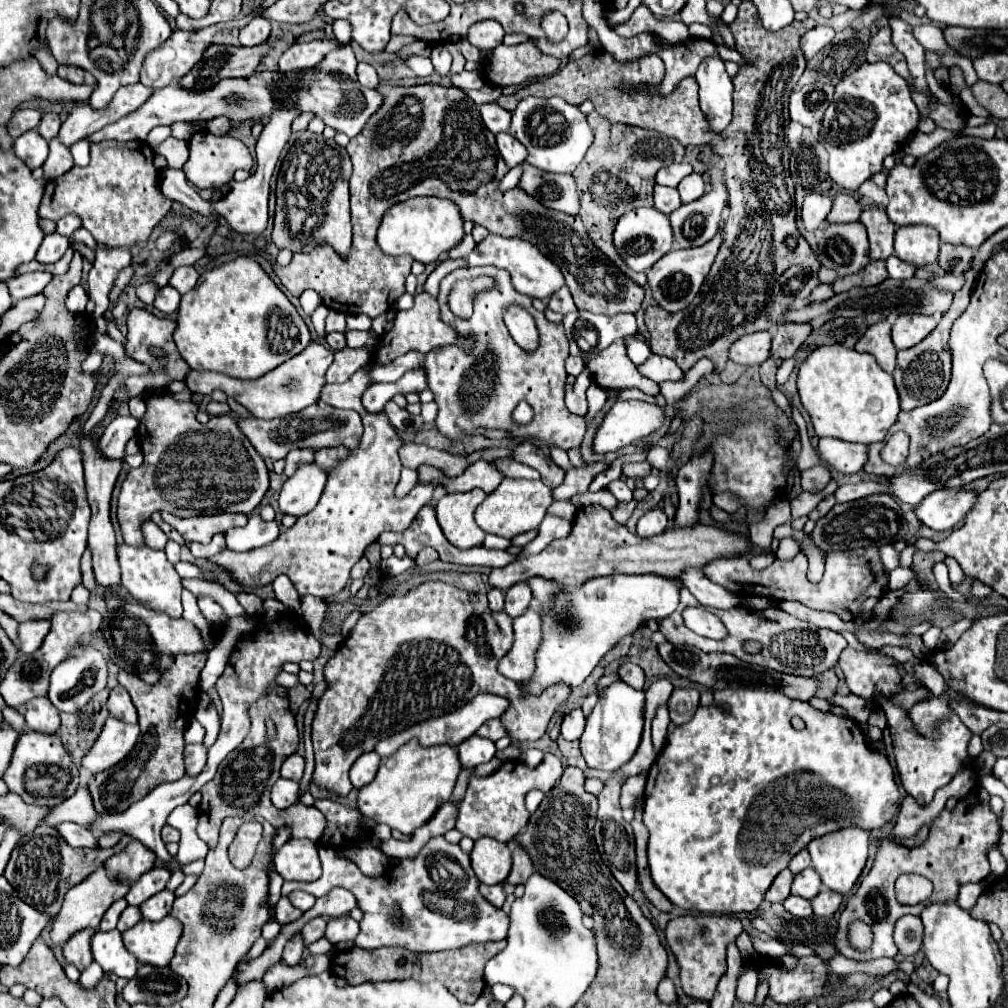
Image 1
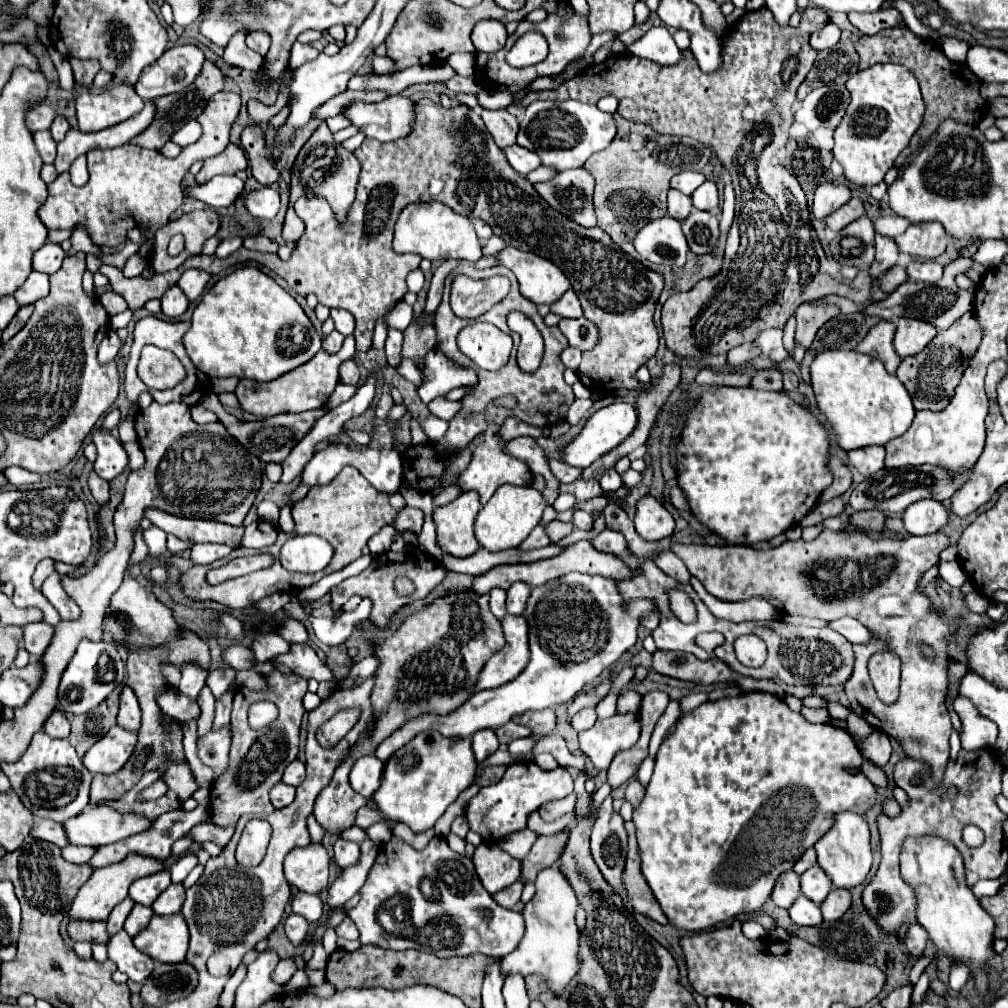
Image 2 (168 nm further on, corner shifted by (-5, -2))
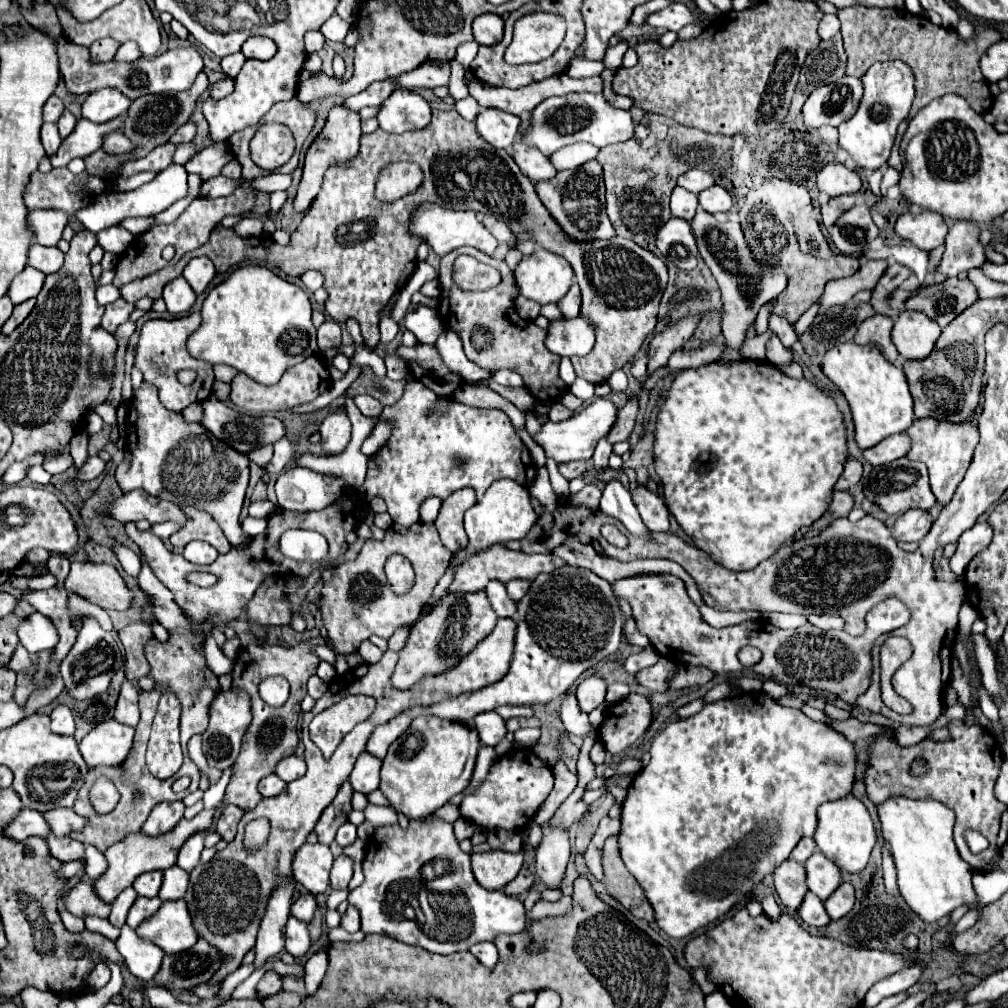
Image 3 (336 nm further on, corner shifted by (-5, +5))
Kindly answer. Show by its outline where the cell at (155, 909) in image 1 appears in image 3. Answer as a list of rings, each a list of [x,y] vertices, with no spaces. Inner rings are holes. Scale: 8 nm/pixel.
[[[172,866],[172,868],[164,870],[164,882],[162,882],[158,898],[160,900],[184,898],[186,888],[188,888],[188,872],[184,872],[178,866]]]

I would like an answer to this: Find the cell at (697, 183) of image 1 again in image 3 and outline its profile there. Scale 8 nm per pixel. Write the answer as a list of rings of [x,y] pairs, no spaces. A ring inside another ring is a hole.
[[[714,184],[712,188],[706,188],[704,192],[700,192],[700,194],[698,194],[698,200],[700,200],[700,206],[702,206],[706,212],[710,212],[710,214],[726,212],[726,210],[730,210],[730,206],[732,206],[730,194],[728,194],[722,186],[718,186],[718,184]]]

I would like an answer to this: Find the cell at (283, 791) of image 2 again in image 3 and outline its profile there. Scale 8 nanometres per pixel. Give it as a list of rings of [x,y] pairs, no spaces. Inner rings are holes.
[[[276,774],[266,776],[266,778],[260,780],[260,784],[258,784],[258,790],[260,790],[262,796],[278,796],[284,788],[286,788],[286,782],[280,780]]]

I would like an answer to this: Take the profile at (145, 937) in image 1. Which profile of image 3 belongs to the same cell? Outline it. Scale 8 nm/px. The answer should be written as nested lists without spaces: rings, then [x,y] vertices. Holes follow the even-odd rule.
[[[184,900],[162,902],[158,912],[136,928],[136,934],[160,946],[166,954],[184,952],[198,940]]]

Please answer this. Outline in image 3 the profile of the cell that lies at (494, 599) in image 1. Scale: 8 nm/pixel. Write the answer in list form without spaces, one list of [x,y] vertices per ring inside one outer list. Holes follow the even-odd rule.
[[[492,580],[486,586],[486,594],[498,616],[514,616],[516,614],[516,602],[510,600],[510,596],[506,594],[506,586],[502,582]]]

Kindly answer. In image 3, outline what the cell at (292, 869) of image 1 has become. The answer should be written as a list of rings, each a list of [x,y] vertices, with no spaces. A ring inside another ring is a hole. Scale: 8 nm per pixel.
[[[304,844],[296,850],[292,860],[292,872],[308,892],[320,894],[328,890],[328,874],[332,868],[332,852],[324,844]]]

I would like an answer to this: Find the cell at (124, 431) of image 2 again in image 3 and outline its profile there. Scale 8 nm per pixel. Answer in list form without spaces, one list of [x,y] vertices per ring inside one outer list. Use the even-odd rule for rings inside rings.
[[[104,402],[104,404],[100,404],[100,406],[96,408],[96,412],[102,416],[102,420],[104,420],[106,424],[116,424],[117,409],[114,408],[110,402]]]

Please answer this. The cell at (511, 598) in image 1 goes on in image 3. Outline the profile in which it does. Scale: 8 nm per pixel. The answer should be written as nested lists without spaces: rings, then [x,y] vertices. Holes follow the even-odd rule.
[[[512,580],[512,582],[506,584],[506,588],[508,588],[508,596],[510,596],[514,602],[518,602],[518,600],[524,598],[524,592],[528,592],[530,582],[528,582],[528,580]]]

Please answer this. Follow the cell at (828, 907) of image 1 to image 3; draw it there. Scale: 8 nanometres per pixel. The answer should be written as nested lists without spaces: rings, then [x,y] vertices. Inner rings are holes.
[[[842,882],[836,888],[836,892],[828,900],[824,900],[824,908],[832,920],[846,916],[852,910],[852,906],[854,906],[854,886],[848,882]]]

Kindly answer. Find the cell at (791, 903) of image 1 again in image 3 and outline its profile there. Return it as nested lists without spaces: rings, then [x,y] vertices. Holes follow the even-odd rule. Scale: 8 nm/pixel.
[[[808,892],[798,908],[798,916],[808,924],[808,926],[816,926],[822,928],[830,922],[830,916],[826,914],[822,902],[818,900],[818,896],[814,896],[812,892]]]

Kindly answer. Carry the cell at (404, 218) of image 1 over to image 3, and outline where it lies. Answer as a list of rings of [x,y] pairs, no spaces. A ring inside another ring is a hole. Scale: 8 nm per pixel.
[[[424,202],[424,204],[420,204],[420,208],[416,208],[412,212],[408,232],[412,232],[412,236],[420,236],[420,240],[426,242],[438,256],[444,256],[460,246],[474,246],[474,248],[482,250],[484,254],[492,256],[498,246],[498,240],[482,226],[476,212],[470,212],[470,210],[456,212],[456,210],[448,210],[438,204],[432,204],[432,202]]]

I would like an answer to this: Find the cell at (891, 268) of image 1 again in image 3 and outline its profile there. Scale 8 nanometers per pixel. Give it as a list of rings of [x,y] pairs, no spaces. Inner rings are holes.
[[[958,220],[954,228],[960,228],[960,234],[948,234],[944,256],[936,272],[944,276],[958,276],[964,270],[978,268],[984,262],[984,246],[978,242],[976,222]]]

